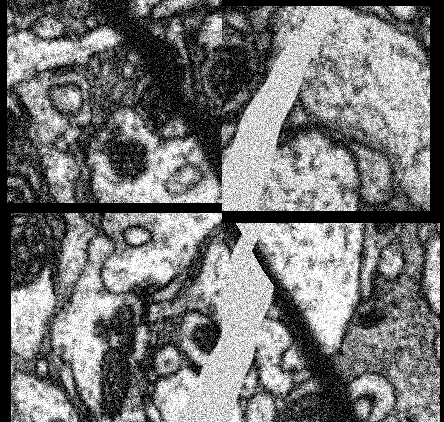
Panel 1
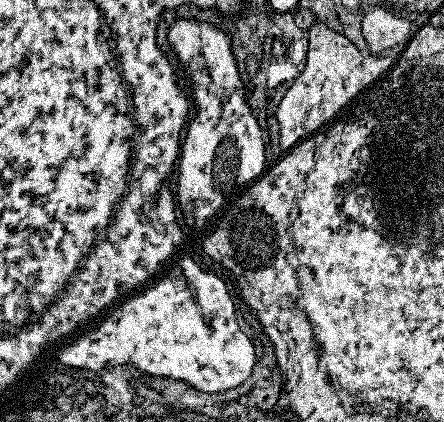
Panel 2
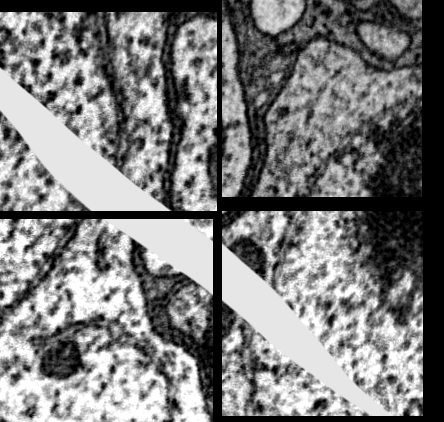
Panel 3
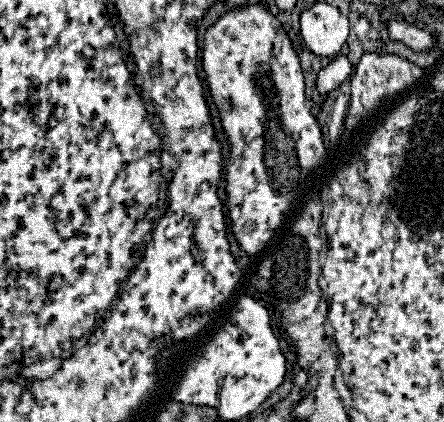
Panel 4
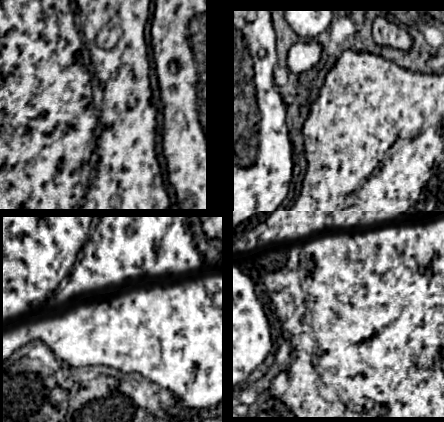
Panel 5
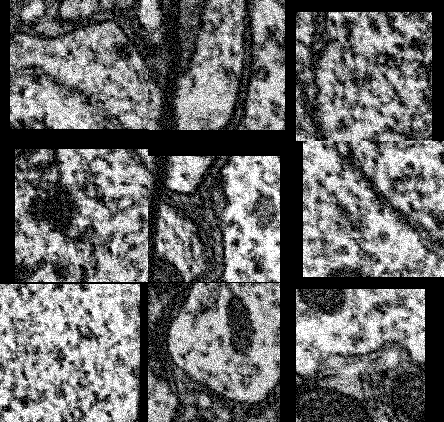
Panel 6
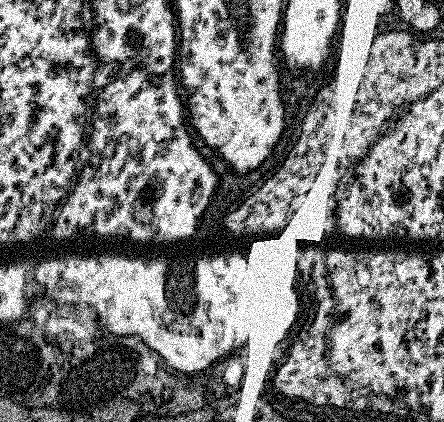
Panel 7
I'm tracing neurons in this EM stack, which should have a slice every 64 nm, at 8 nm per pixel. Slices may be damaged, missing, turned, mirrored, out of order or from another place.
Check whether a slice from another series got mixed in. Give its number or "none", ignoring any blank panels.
1

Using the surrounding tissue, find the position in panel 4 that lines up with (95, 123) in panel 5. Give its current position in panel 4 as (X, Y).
(153, 165)

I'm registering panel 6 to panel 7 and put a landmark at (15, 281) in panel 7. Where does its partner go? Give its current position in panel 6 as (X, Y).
(413, 333)

